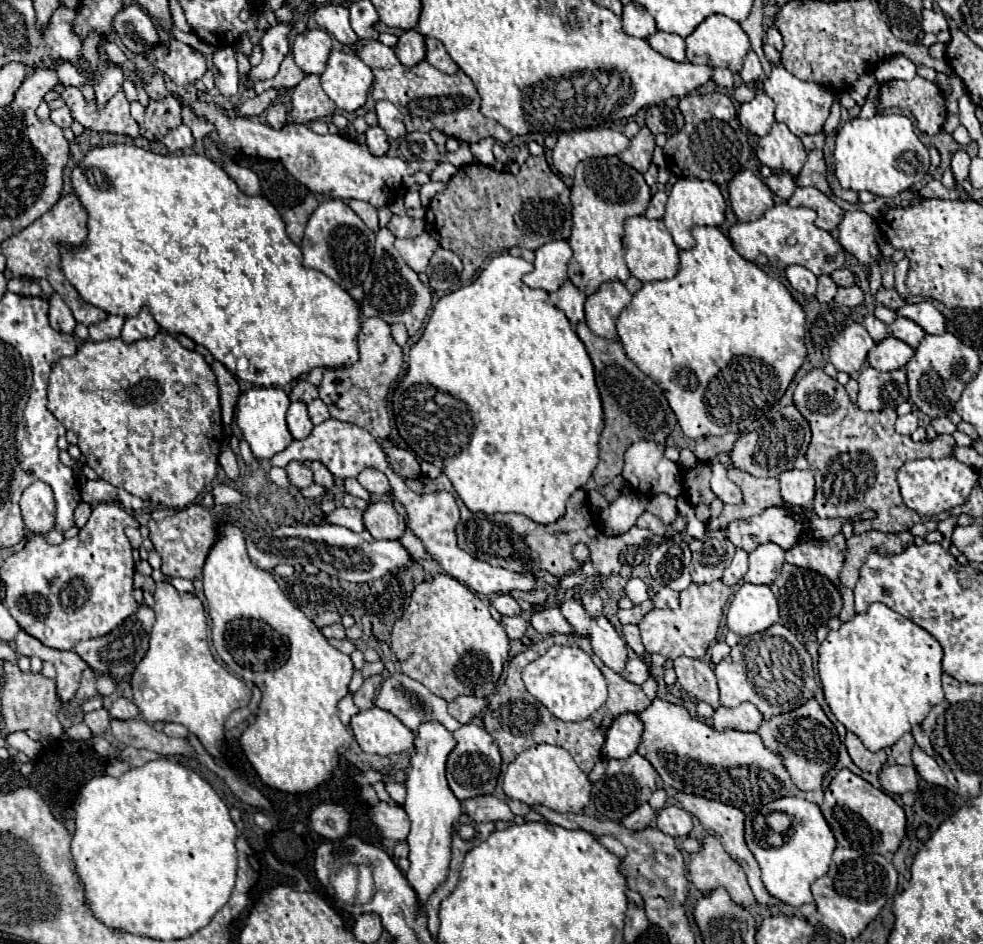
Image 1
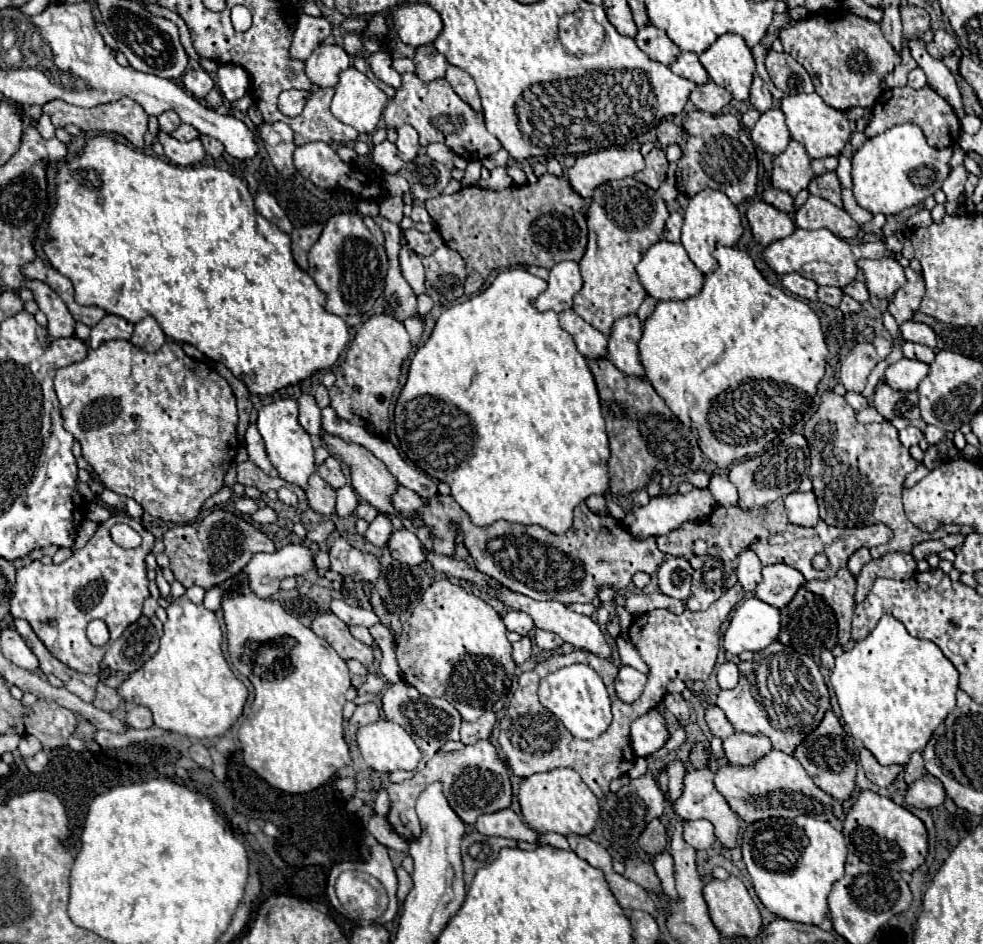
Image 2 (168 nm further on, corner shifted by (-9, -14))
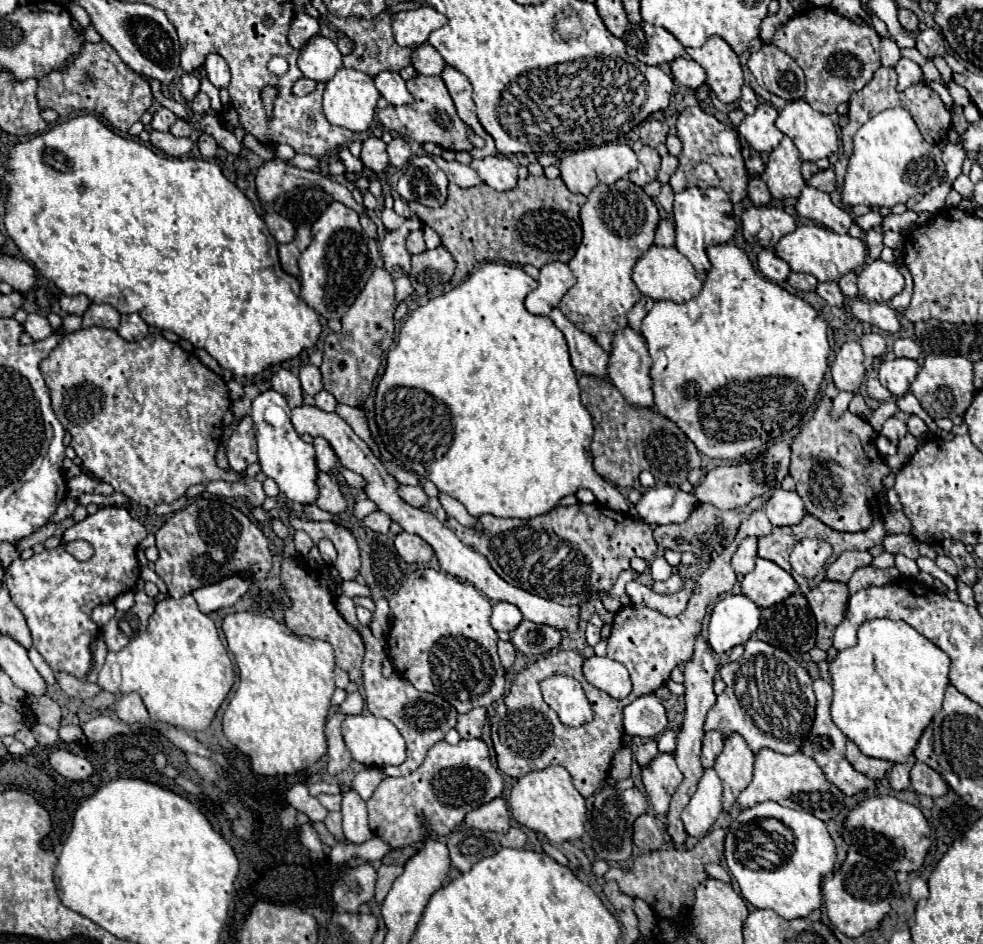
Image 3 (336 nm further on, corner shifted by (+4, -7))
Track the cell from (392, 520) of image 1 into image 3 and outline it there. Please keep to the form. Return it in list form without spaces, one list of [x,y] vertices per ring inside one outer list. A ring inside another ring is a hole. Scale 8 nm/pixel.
[[[406,531],[396,535],[394,545],[406,563],[418,563],[420,565],[420,563],[428,563],[434,557],[434,549],[422,537],[406,533]]]

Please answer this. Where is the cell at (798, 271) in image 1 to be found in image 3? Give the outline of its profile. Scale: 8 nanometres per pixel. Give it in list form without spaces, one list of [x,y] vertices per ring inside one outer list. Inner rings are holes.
[[[762,249],[758,253],[758,269],[766,279],[776,281],[776,283],[784,283],[790,275],[788,263],[780,259],[774,249]]]

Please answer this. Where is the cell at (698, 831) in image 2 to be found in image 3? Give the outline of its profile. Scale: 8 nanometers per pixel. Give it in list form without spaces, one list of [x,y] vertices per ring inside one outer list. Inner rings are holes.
[[[706,769],[698,781],[698,789],[682,813],[686,833],[702,837],[722,813],[722,785],[714,769]]]

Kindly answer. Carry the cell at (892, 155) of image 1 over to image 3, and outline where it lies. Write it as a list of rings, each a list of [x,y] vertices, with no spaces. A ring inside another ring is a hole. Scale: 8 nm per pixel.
[[[904,107],[886,109],[866,121],[854,135],[854,155],[842,187],[842,203],[850,207],[894,207],[910,197],[930,193],[932,187],[940,185],[944,173],[940,147],[924,141],[912,115]]]

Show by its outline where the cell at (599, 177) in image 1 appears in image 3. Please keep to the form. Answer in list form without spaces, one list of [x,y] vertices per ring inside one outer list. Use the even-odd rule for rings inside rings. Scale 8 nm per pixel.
[[[628,179],[616,185],[598,185],[582,205],[582,243],[568,263],[576,285],[562,297],[560,311],[586,335],[590,335],[606,353],[612,351],[614,333],[628,327],[626,313],[642,297],[632,281],[636,261],[654,245],[654,233],[660,221],[654,201],[642,187]]]

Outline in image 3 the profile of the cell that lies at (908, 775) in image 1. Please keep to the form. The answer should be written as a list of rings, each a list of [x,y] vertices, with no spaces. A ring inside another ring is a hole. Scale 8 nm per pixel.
[[[916,763],[912,767],[910,773],[910,781],[912,781],[912,789],[918,795],[930,795],[930,797],[942,797],[950,791],[950,787],[946,785],[946,781],[942,779],[942,775],[938,771],[934,771],[932,767],[928,767],[926,763]]]

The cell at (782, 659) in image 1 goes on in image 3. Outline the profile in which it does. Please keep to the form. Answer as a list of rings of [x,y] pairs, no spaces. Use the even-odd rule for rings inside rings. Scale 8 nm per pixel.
[[[748,639],[744,655],[738,661],[720,667],[720,675],[726,681],[726,689],[708,711],[704,723],[706,731],[720,731],[724,739],[732,733],[740,733],[754,755],[764,747],[782,755],[792,755],[800,749],[802,739],[808,737],[812,729],[816,709],[812,679],[806,669],[788,653],[760,639]]]

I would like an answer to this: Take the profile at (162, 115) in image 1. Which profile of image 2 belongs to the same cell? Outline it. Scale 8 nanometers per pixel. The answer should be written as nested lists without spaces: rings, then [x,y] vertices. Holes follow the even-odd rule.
[[[181,124],[177,130],[173,130],[173,132],[171,132],[171,136],[173,136],[175,140],[189,142],[189,140],[195,140],[195,138],[199,136],[199,132],[197,132],[193,126],[189,126],[189,124]]]

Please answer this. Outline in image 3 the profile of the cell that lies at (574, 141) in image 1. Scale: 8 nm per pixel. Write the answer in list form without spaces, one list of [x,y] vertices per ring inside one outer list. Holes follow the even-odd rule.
[[[606,143],[600,147],[588,147],[588,149],[580,149],[580,151],[566,155],[560,163],[560,173],[562,173],[562,179],[570,191],[588,195],[598,183],[614,185],[618,179],[626,179],[626,175],[630,171],[634,171],[636,167],[638,167],[638,157],[628,145]]]

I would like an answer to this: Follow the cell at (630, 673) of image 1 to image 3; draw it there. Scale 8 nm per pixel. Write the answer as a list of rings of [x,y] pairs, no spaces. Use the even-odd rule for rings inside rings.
[[[594,655],[584,659],[582,673],[590,685],[606,691],[612,697],[626,697],[632,691],[632,683],[624,665],[608,657]]]

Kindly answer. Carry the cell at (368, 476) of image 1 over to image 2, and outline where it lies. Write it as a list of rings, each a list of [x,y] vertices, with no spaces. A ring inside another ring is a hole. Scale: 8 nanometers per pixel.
[[[397,486],[395,494],[391,494],[391,504],[397,512],[401,514],[411,514],[411,512],[417,512],[425,502],[421,500],[419,494],[415,494],[413,490],[405,488],[405,486]]]

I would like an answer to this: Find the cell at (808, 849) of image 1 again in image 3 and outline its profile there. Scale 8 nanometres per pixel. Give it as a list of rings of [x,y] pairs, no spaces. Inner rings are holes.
[[[774,801],[744,809],[726,835],[726,865],[740,885],[742,897],[756,909],[772,909],[784,919],[808,917],[822,905],[822,877],[834,869],[836,845],[818,817],[786,809]],[[770,817],[774,821],[762,821]]]

